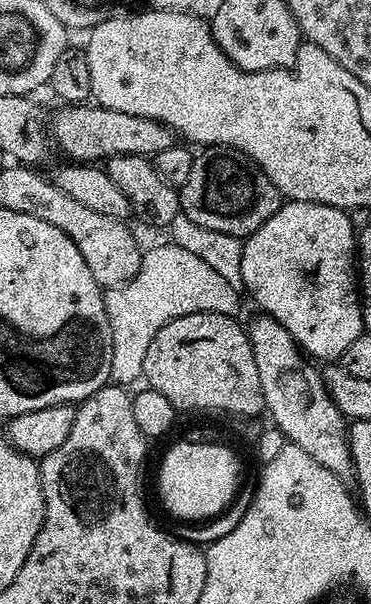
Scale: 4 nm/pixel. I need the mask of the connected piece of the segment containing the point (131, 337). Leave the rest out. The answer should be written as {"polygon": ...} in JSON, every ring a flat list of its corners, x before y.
{"polygon":[[164,242,158,248,153,248,144,253,141,258,141,265,135,274,135,278,131,278,120,288,106,288,105,293,105,309,107,310,107,318,109,319,109,329,111,330,111,377,116,383,122,386,132,385,133,379,138,379,143,370,143,358,147,358,147,346,151,346,151,338,155,338,155,334,163,326,167,326,167,322,171,322,175,318,183,318,187,314,199,314,200,312,214,311,215,306,225,306,221,304,237,304,241,300,242,293,235,286,231,286,231,282,226,282,216,270,211,270,211,266,207,266,207,262,203,262,199,258,195,258,195,254,190,254,189,251,183,250,177,244,172,242]]}

